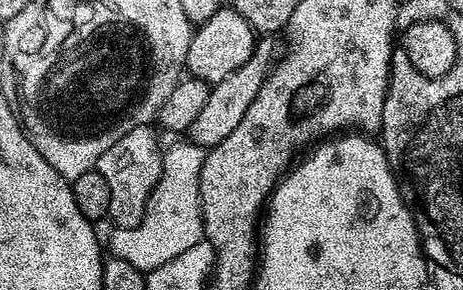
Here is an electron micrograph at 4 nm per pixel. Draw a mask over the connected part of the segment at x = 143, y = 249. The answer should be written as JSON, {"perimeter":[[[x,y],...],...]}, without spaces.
{"perimeter":[[[191,141],[176,143],[170,149],[163,152],[161,177],[153,189],[152,195],[146,198],[145,205],[139,218],[140,225],[137,229],[118,229],[111,239],[111,254],[131,263],[143,273],[155,270],[156,267],[163,266],[169,260],[176,258],[183,251],[188,251],[189,247],[194,247],[196,243],[203,240],[202,231],[202,209],[199,207],[199,177],[203,169],[204,159],[207,152]]]}

